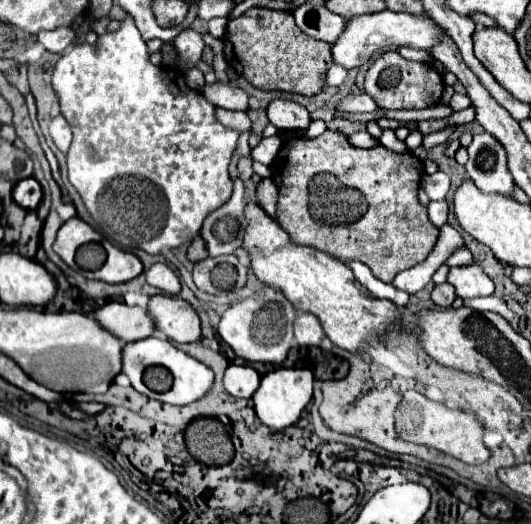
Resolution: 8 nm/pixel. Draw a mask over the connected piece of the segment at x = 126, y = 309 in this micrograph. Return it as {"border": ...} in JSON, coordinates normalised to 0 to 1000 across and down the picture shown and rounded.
{"border":[[[202,576],[198,584],[171,595],[175,611],[202,634],[213,634],[224,649],[254,653],[288,637],[288,611],[273,588],[239,584],[232,576]]]}

